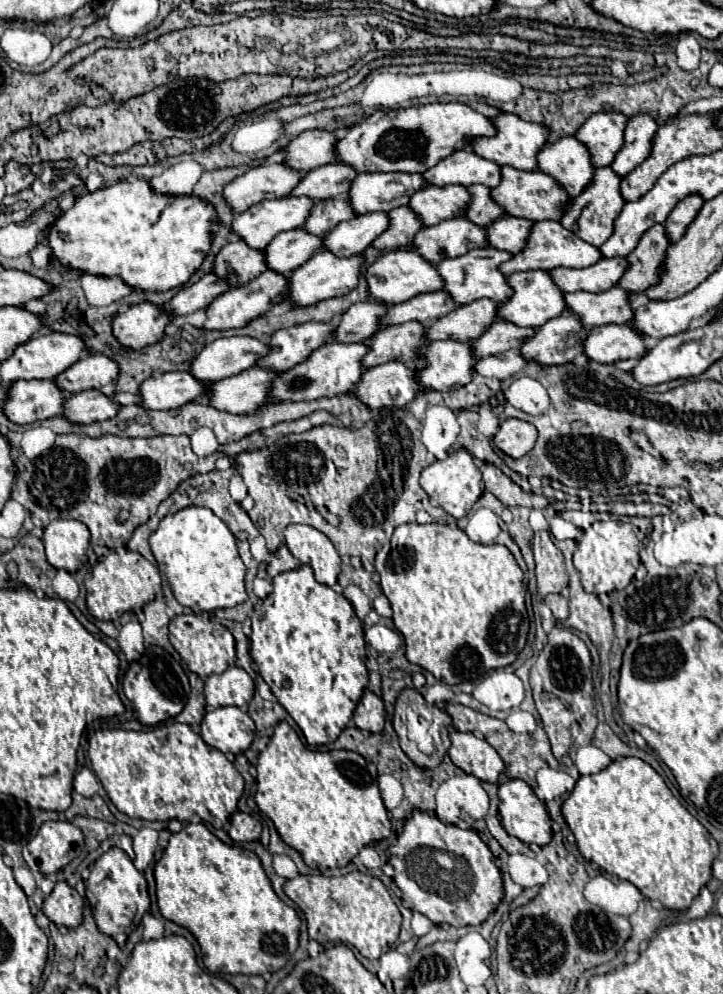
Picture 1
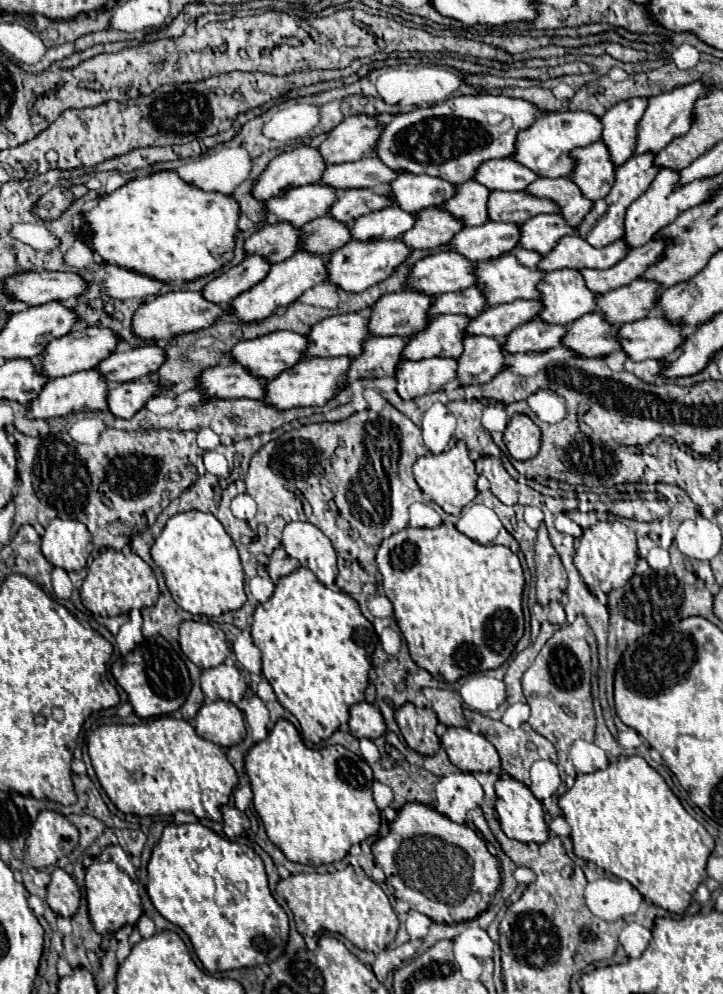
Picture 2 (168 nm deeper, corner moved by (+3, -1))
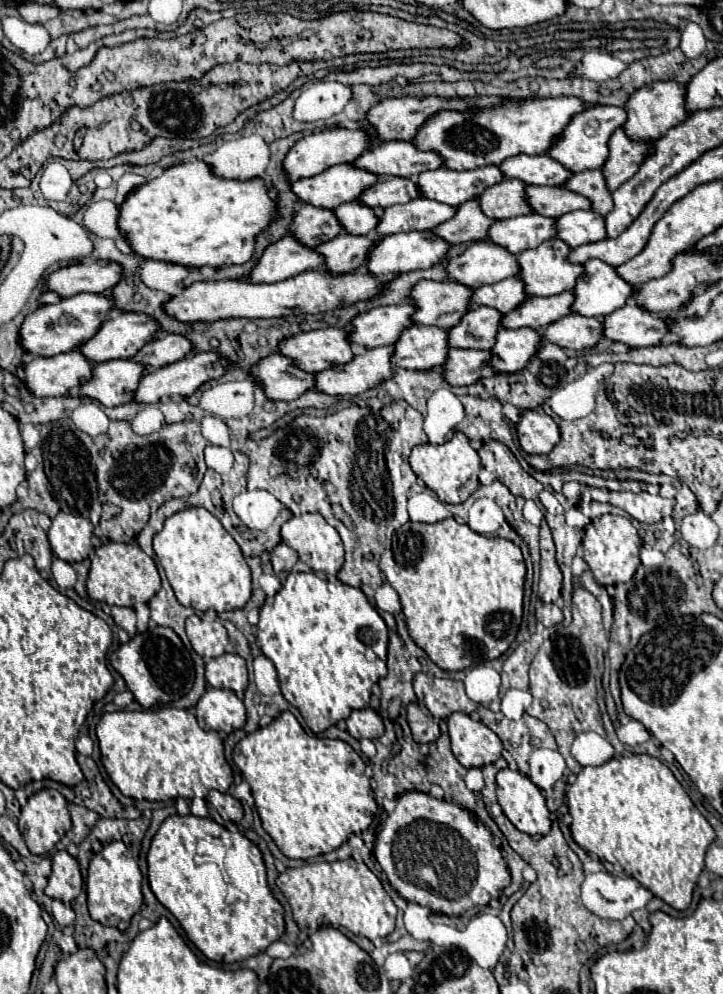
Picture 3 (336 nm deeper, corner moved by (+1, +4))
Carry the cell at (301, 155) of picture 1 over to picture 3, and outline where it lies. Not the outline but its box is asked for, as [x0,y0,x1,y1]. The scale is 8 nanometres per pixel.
[365,97,473,141]

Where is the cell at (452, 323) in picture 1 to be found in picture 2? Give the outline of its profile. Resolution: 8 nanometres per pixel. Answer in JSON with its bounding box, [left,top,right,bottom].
[467,300,543,338]

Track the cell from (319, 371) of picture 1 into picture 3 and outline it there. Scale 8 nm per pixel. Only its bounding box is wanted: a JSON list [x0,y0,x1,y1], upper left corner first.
[391,325,449,371]

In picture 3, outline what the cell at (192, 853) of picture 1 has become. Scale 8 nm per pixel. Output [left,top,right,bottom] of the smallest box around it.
[147,815,285,963]

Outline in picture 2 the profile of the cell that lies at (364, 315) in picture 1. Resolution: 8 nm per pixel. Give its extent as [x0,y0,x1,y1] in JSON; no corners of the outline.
[371,290,435,336]

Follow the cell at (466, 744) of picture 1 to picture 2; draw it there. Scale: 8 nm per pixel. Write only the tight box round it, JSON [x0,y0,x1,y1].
[441,726,499,772]

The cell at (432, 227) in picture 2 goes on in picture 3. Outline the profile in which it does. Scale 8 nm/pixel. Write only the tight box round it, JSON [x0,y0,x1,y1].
[433,199,495,245]

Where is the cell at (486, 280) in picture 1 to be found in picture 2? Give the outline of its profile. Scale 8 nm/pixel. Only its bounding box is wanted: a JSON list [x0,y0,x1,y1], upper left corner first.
[475,246,545,306]

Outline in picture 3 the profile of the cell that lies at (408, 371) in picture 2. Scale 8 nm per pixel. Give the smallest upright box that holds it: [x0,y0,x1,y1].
[443,349,489,385]

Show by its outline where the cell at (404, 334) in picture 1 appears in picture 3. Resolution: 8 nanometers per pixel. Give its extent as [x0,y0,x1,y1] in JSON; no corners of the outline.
[447,307,501,349]

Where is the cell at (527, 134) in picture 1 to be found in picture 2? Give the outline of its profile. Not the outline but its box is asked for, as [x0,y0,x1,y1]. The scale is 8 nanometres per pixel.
[511,112,603,178]

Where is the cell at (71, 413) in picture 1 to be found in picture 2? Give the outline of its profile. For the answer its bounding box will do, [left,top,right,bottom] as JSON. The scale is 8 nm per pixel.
[109,378,163,418]

